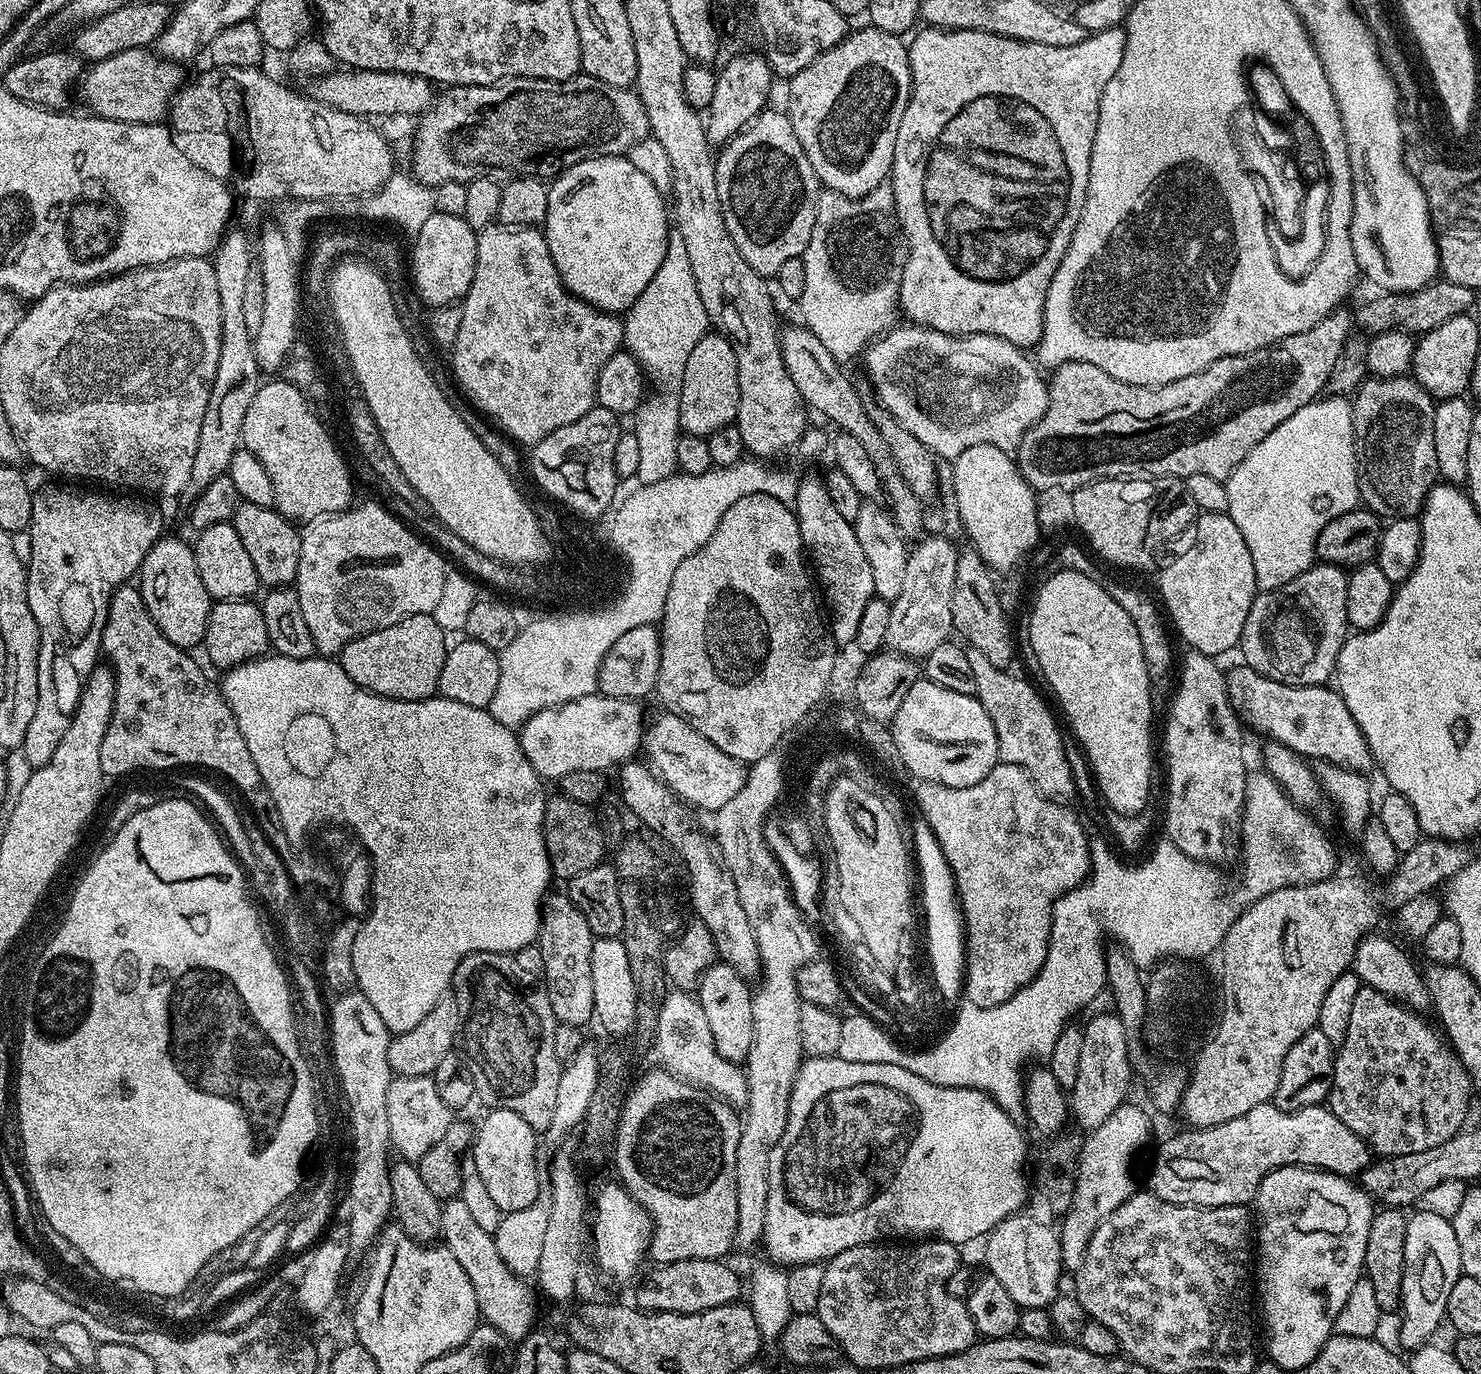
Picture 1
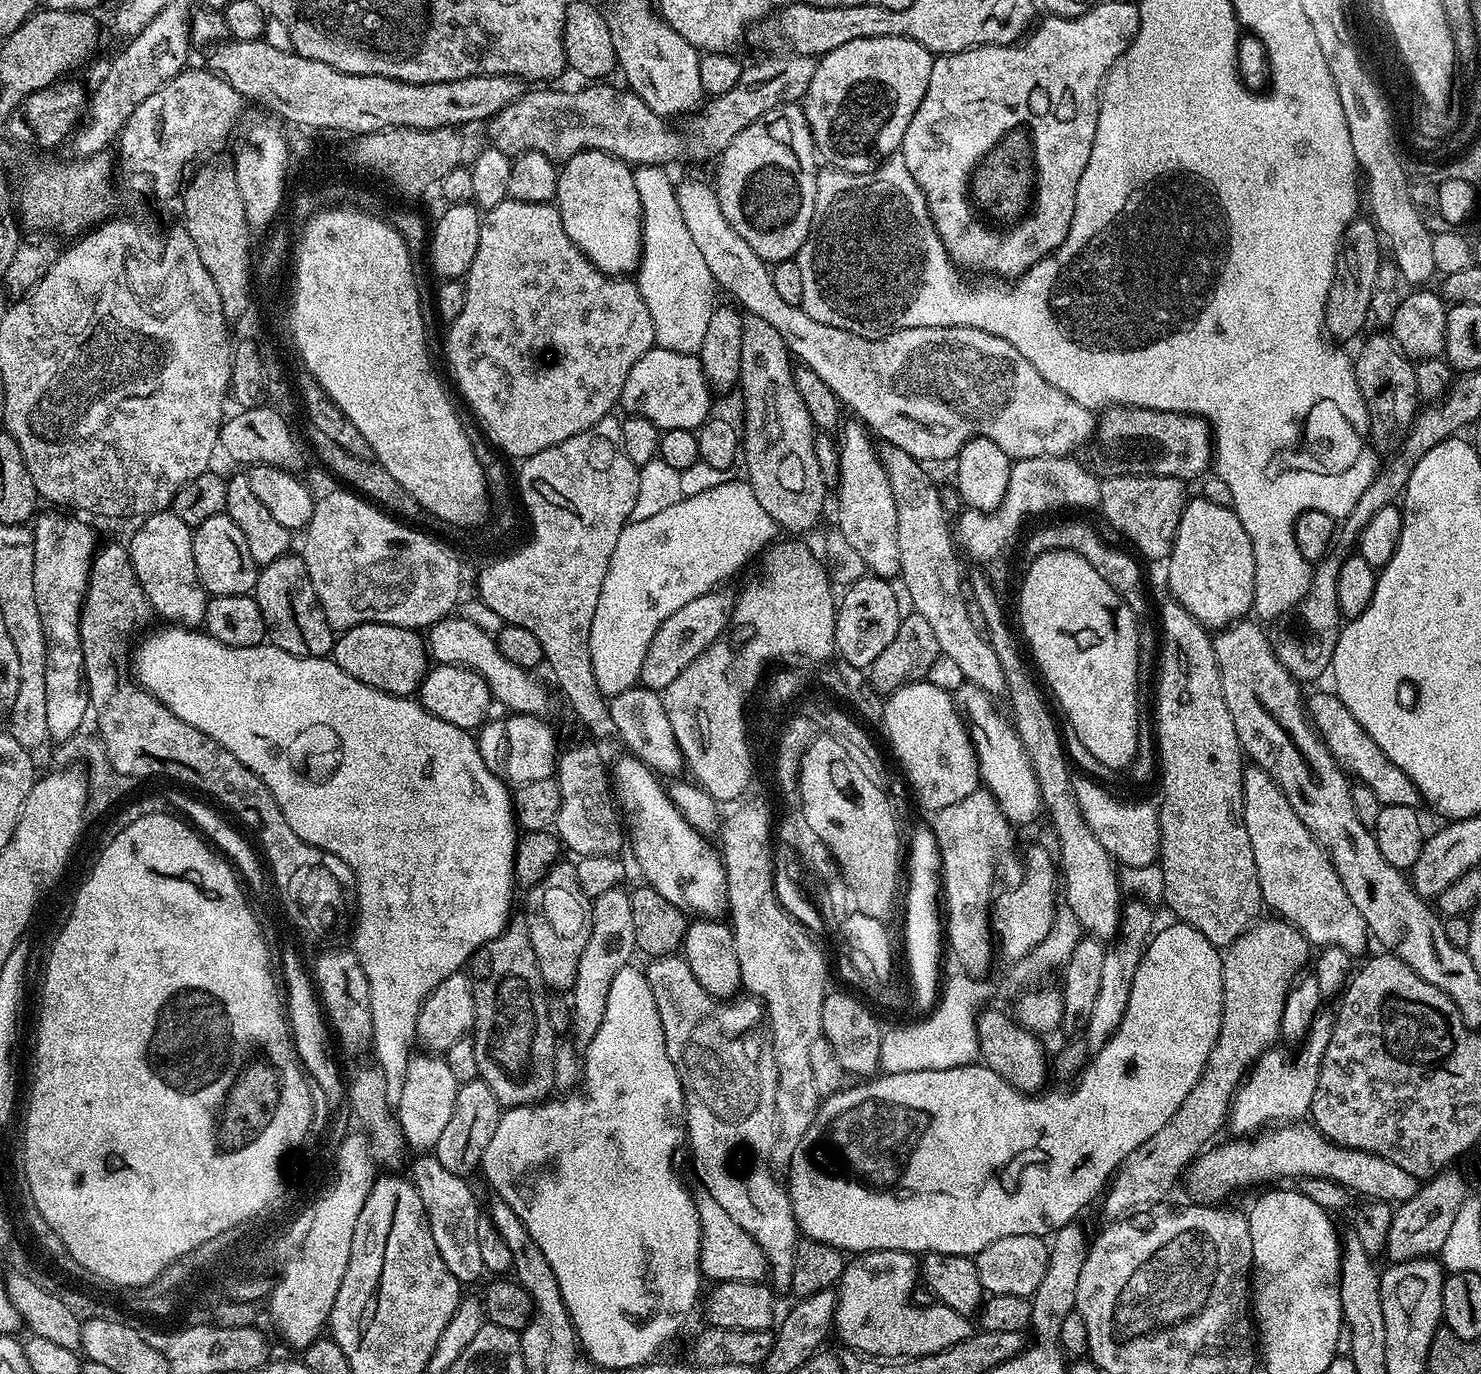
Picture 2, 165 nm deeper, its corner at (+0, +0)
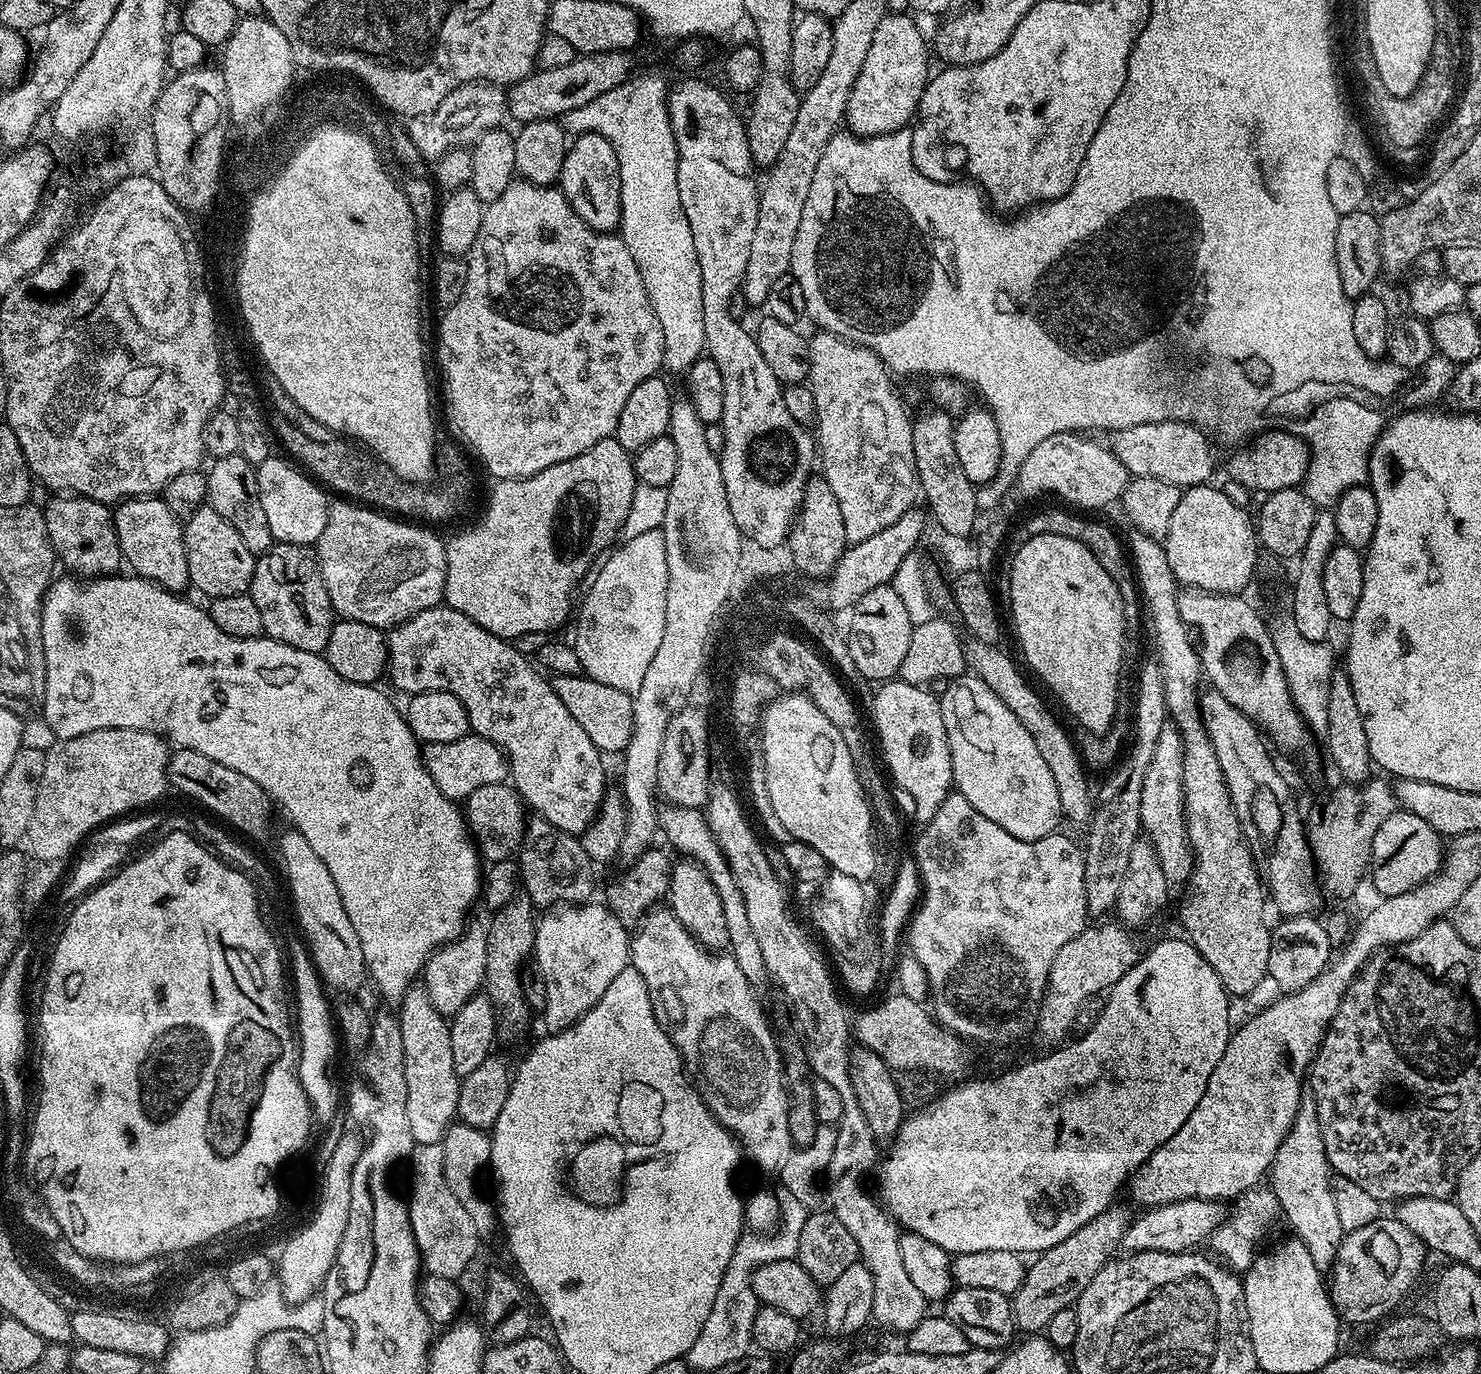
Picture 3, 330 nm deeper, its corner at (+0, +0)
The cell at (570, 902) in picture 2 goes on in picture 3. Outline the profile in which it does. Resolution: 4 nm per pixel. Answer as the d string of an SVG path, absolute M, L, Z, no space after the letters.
M533 815L524 825L524 841L520 843L518 863L523 891L527 892L537 909L575 906L593 899L597 869L590 854L582 850L577 837L558 830L558 826L546 822L540 816Z

